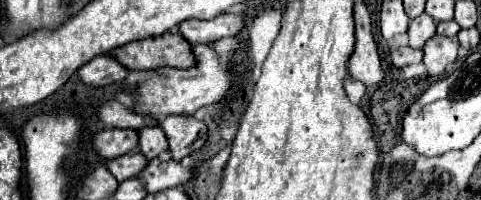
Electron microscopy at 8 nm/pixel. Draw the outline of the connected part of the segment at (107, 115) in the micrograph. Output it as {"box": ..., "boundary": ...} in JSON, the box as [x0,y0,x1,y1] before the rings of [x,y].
{"box":[96,101,158,129],"boundary":[[[106,101],[104,105],[98,107],[96,115],[108,127],[120,127],[120,129],[140,129],[144,125],[158,125],[158,121],[144,119],[142,115],[128,111],[128,107],[118,101]]]}

